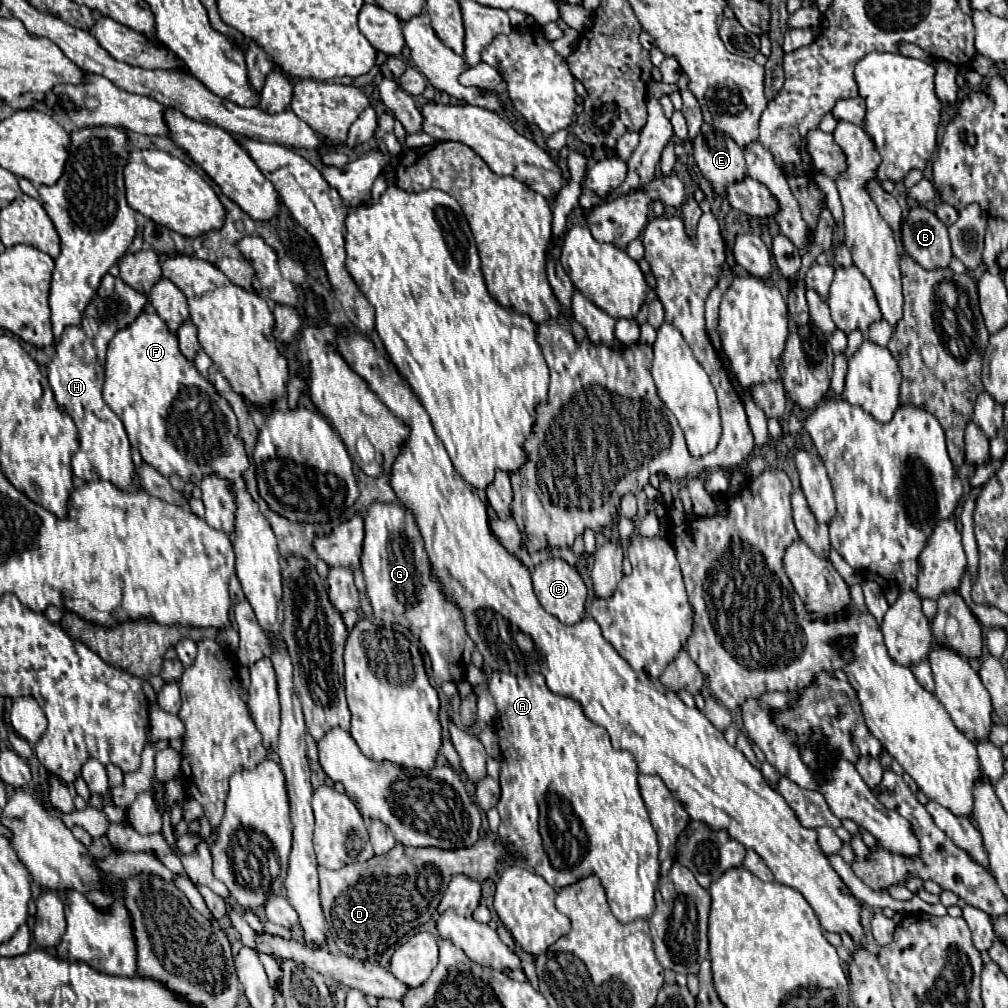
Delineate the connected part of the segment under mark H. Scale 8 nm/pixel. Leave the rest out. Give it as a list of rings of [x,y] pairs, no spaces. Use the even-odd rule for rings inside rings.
[[[106,273],[96,295],[90,299],[82,313],[80,327],[70,325],[62,331],[60,343],[56,345],[56,355],[48,365],[48,381],[54,397],[68,411],[80,431],[80,449],[72,457],[74,475],[82,477],[84,481],[112,481],[112,485],[122,487],[122,491],[128,491],[134,479],[134,463],[130,457],[130,441],[124,425],[102,399],[104,363],[106,349],[114,333],[134,323],[144,311],[146,303],[148,297],[144,293],[132,289],[120,277]]]

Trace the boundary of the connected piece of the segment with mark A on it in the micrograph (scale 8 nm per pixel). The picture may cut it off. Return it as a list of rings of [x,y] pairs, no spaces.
[[[494,671],[488,675],[488,689],[498,709],[496,731],[502,787],[498,801],[498,813],[502,817],[500,839],[526,867],[532,867],[550,885],[564,887],[580,877],[596,873],[610,895],[610,909],[618,921],[630,923],[634,919],[648,919],[656,907],[654,891],[660,877],[660,863],[656,833],[636,781],[638,767],[634,757],[628,751],[616,751],[610,745],[606,729],[586,719],[582,707],[574,699],[552,693],[540,673],[520,679],[512,673]]]

